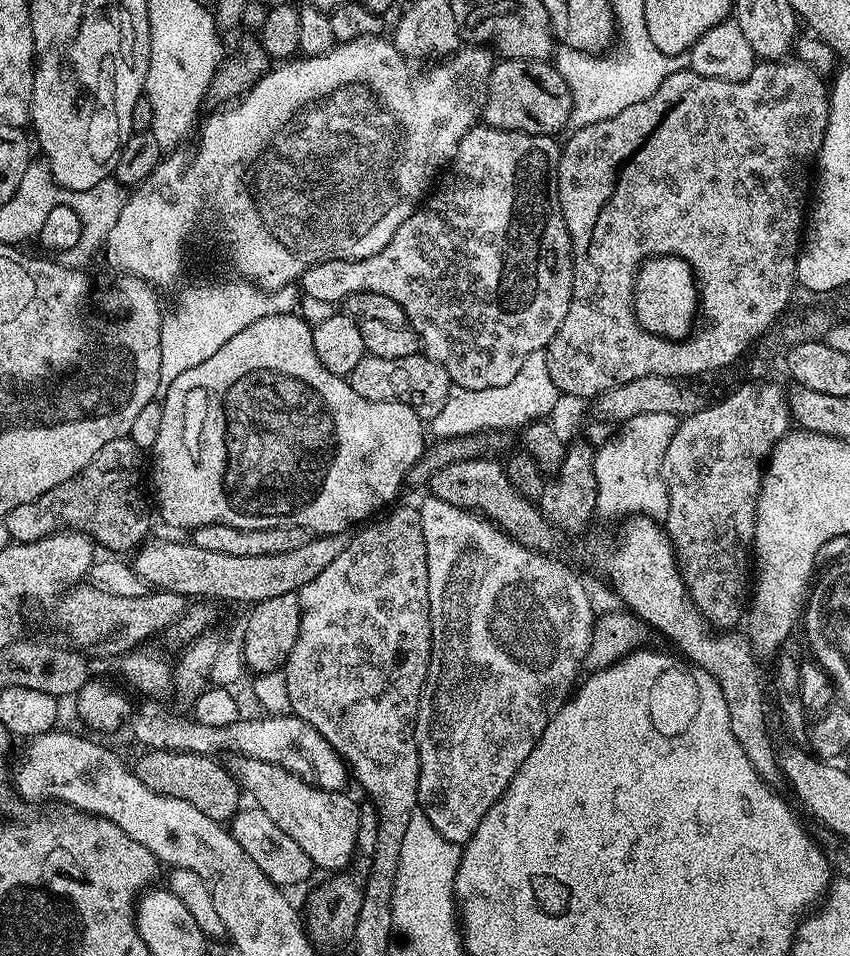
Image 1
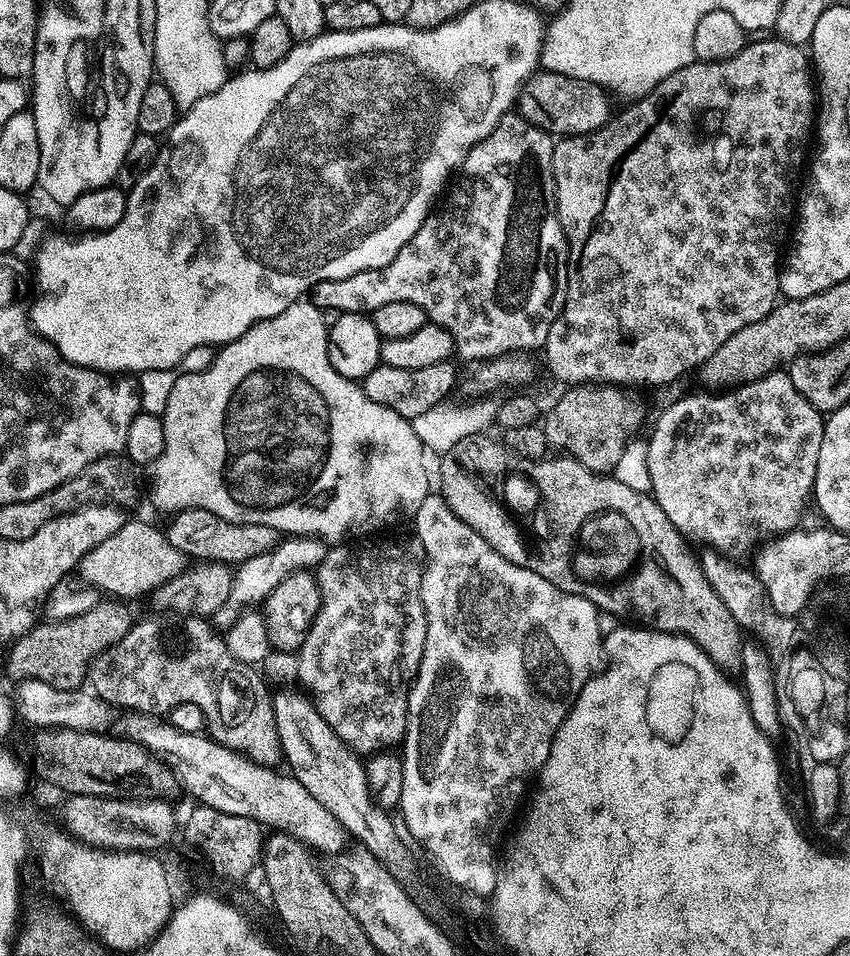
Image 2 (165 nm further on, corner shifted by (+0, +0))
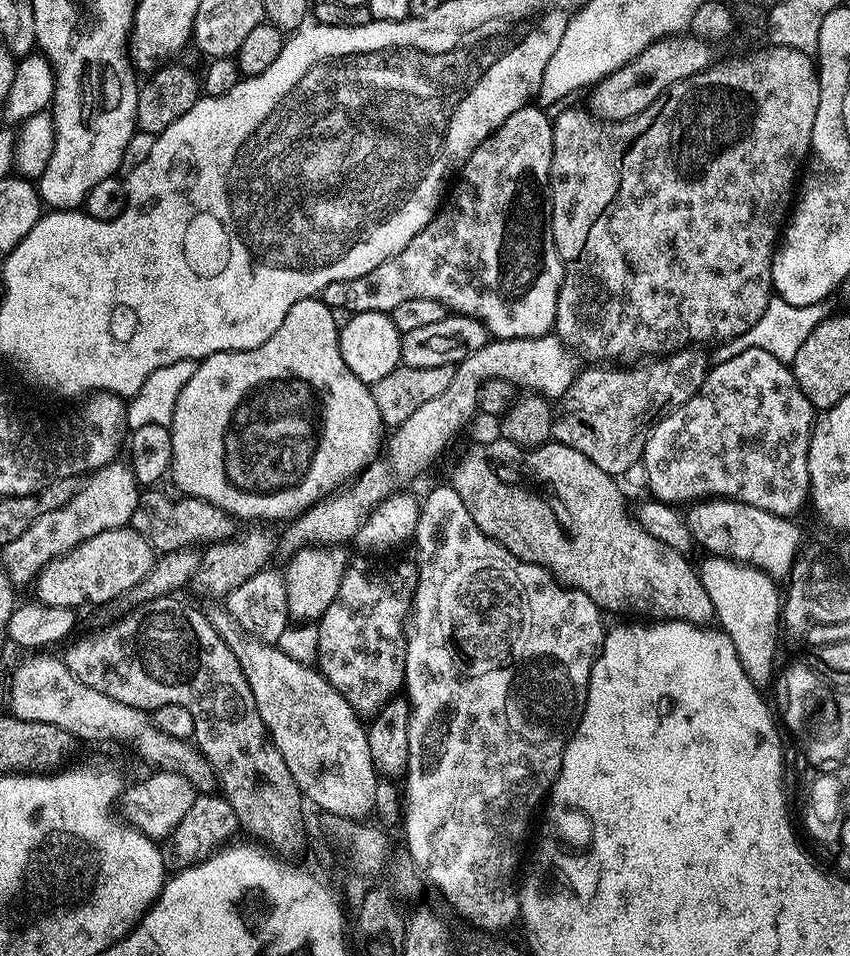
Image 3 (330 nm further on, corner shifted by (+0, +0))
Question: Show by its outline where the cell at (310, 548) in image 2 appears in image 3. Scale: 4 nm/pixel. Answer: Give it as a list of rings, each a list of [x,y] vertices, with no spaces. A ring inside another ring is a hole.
[[[555,334],[513,340],[489,339],[482,350],[474,350],[470,358],[455,365],[450,386],[442,390],[438,398],[414,410],[406,422],[387,433],[382,451],[351,483],[319,500],[317,504],[312,504],[287,525],[289,528],[285,530],[284,538],[282,536],[278,542],[279,551],[291,554],[309,546],[344,546],[355,541],[358,530],[368,521],[372,511],[384,500],[391,500],[404,490],[400,488],[406,487],[415,476],[422,475],[435,462],[456,431],[472,415],[477,415],[476,391],[482,381],[502,378],[513,386],[531,390],[543,397],[559,398],[566,394],[566,390],[570,390],[576,380],[576,356],[577,353]]]

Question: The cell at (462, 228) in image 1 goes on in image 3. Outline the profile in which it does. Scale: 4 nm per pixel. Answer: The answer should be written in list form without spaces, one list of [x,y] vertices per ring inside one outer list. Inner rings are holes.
[[[525,106],[510,114],[510,118],[470,154],[436,217],[417,236],[410,238],[401,252],[382,262],[382,266],[374,266],[370,274],[330,282],[322,293],[324,305],[340,314],[391,314],[398,302],[409,298],[434,298],[453,313],[481,320],[497,340],[549,335],[556,326],[558,290],[562,286],[564,267],[552,233],[552,120],[543,107],[532,107]]]

